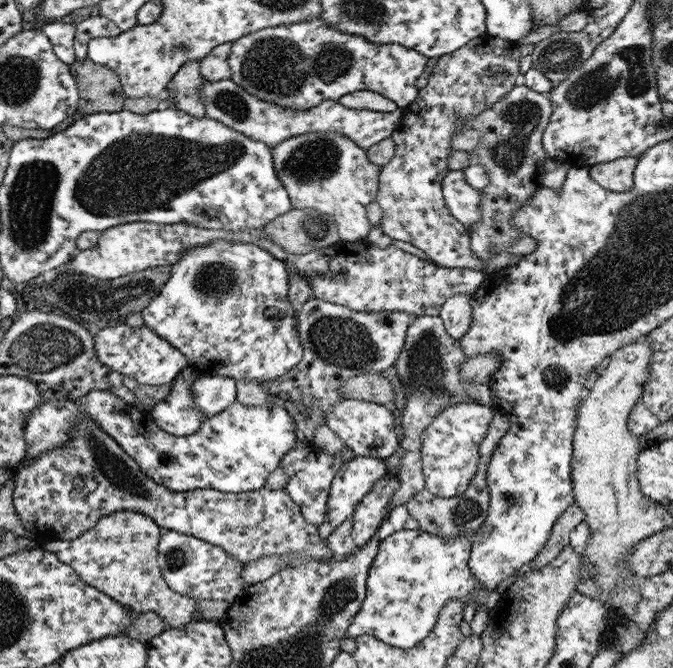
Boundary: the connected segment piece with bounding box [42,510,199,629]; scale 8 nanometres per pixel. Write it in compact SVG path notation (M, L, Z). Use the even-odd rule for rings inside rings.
M122 510L104 515L90 530L70 542L51 541L42 548L53 552L90 586L114 598L136 613L156 612L167 628L180 628L195 621L199 599L175 593L162 576L157 554L161 528L153 518L141 512Z

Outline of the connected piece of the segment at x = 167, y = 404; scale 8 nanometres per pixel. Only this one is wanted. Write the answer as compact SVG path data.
M188 366L180 372L173 381L171 394L148 412L149 419L168 434L196 434L207 419L204 413L199 413L199 410L192 406L191 388L196 377L195 371Z

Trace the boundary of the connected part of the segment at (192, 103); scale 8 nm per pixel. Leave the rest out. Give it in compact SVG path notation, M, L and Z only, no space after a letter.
M190 61L182 66L167 84L165 93L175 102L175 108L196 118L206 117L201 101L200 87L203 82L200 74L200 61Z

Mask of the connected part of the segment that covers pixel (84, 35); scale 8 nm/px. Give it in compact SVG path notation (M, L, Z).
M97 15L81 21L75 26L74 50L77 59L87 58L87 44L93 38L115 37L122 30L108 17Z

